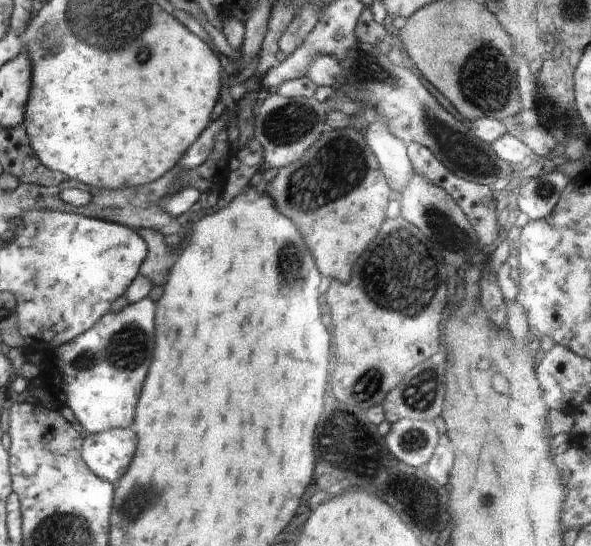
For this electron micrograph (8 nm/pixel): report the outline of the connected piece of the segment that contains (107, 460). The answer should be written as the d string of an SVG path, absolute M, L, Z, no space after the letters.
M110 428L85 436L83 457L97 476L112 485L120 482L135 456L137 433L132 429Z

